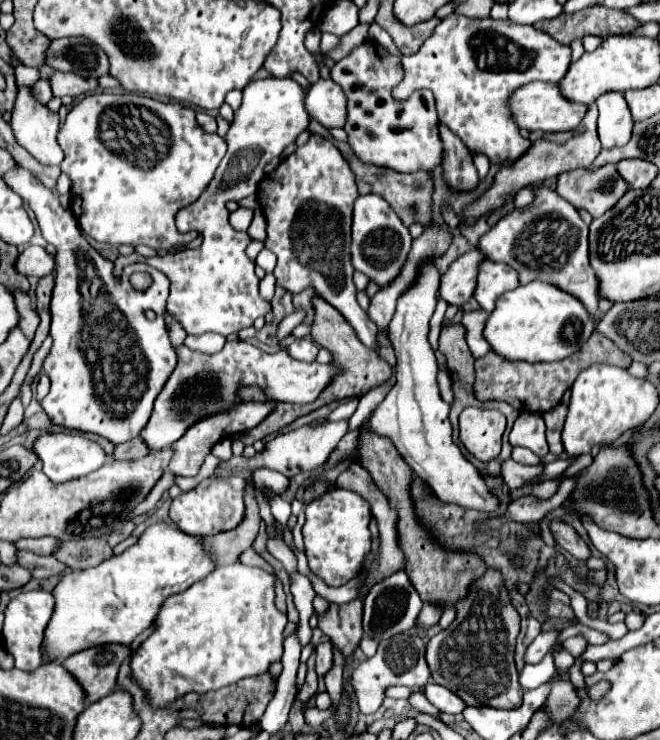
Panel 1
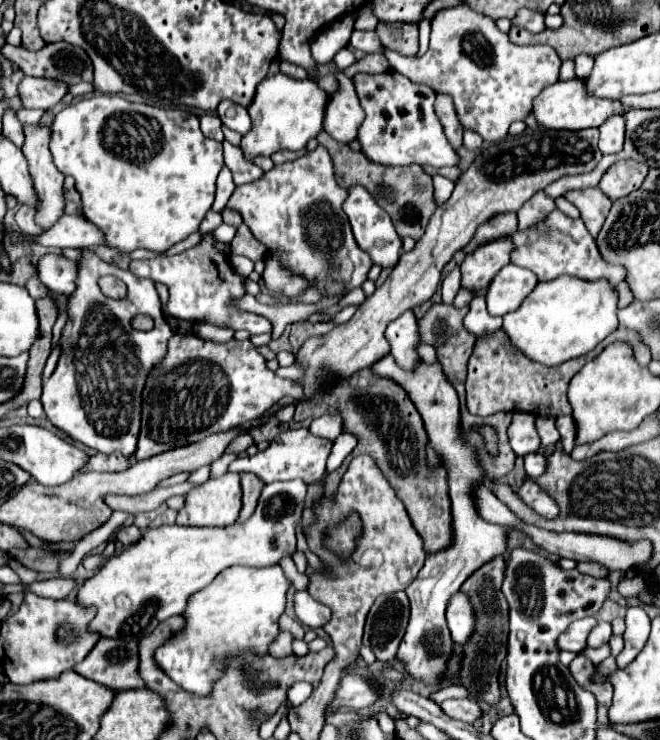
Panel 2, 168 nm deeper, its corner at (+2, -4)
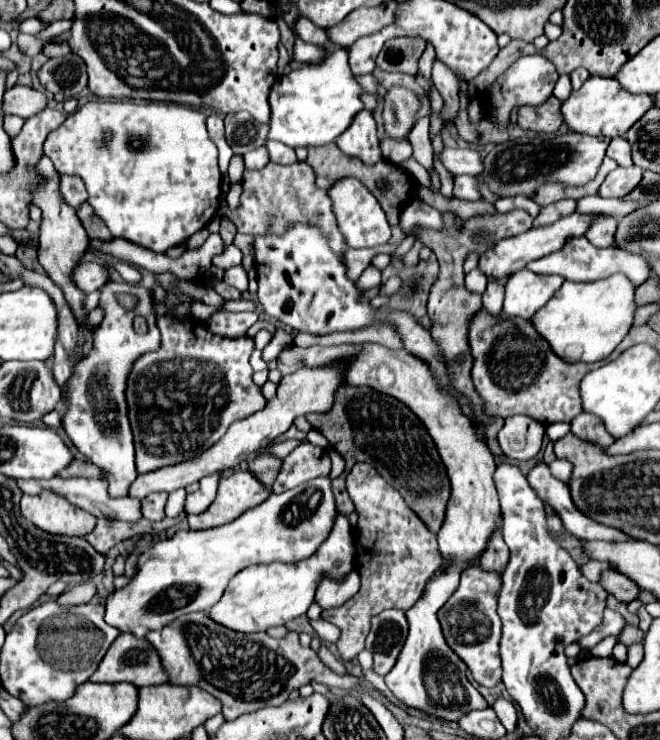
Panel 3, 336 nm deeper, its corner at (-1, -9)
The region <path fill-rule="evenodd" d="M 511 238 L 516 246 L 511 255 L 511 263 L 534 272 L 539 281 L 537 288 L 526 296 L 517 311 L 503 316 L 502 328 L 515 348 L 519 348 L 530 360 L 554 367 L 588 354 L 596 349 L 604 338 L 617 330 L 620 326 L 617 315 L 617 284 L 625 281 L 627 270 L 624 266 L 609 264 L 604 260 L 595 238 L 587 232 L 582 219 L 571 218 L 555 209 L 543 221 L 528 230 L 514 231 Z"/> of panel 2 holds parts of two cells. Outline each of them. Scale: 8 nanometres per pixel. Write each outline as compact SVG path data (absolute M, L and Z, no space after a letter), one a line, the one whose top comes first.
M559 209L553 210L543 221L528 230L514 231L511 238L516 246L511 255L511 263L534 272L539 282L549 282L561 275L576 276L591 281L606 278L615 285L626 279L626 268L609 264L604 260L595 238L587 232L582 219L566 216Z
M561 275L549 282L539 282L517 311L503 316L502 328L515 348L519 348L530 360L554 367L596 349L620 326L618 311L617 285L609 279L591 281Z

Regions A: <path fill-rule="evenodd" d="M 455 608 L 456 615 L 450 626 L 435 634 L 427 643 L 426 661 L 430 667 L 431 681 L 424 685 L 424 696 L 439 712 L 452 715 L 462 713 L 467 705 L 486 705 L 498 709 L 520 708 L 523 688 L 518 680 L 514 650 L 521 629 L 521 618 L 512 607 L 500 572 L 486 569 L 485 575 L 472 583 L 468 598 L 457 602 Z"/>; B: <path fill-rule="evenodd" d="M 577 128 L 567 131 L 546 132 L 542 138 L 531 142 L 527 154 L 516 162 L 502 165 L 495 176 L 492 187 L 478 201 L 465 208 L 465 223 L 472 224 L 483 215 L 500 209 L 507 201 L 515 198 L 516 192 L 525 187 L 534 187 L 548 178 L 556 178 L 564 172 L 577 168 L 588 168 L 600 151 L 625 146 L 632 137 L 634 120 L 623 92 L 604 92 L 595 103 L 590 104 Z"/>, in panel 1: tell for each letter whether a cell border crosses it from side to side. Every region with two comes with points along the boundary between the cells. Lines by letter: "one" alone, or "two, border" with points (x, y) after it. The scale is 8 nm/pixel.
A: two, border (431, 681), (446, 687), (467, 704)
B: two, border (596, 103), (598, 110), (596, 130), (600, 145), (603, 148)

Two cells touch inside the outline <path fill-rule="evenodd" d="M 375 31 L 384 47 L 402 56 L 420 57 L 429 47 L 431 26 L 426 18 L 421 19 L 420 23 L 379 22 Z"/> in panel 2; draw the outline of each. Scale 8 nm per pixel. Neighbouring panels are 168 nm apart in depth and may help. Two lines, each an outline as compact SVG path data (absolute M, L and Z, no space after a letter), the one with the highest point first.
M421 19L420 23L418 22L418 43L419 43L419 50L416 52L416 56L422 56L426 53L429 47L429 38L431 33L431 26L430 26L430 20L429 19Z
M379 22L375 28L381 44L402 56L416 56L418 52L418 23Z

